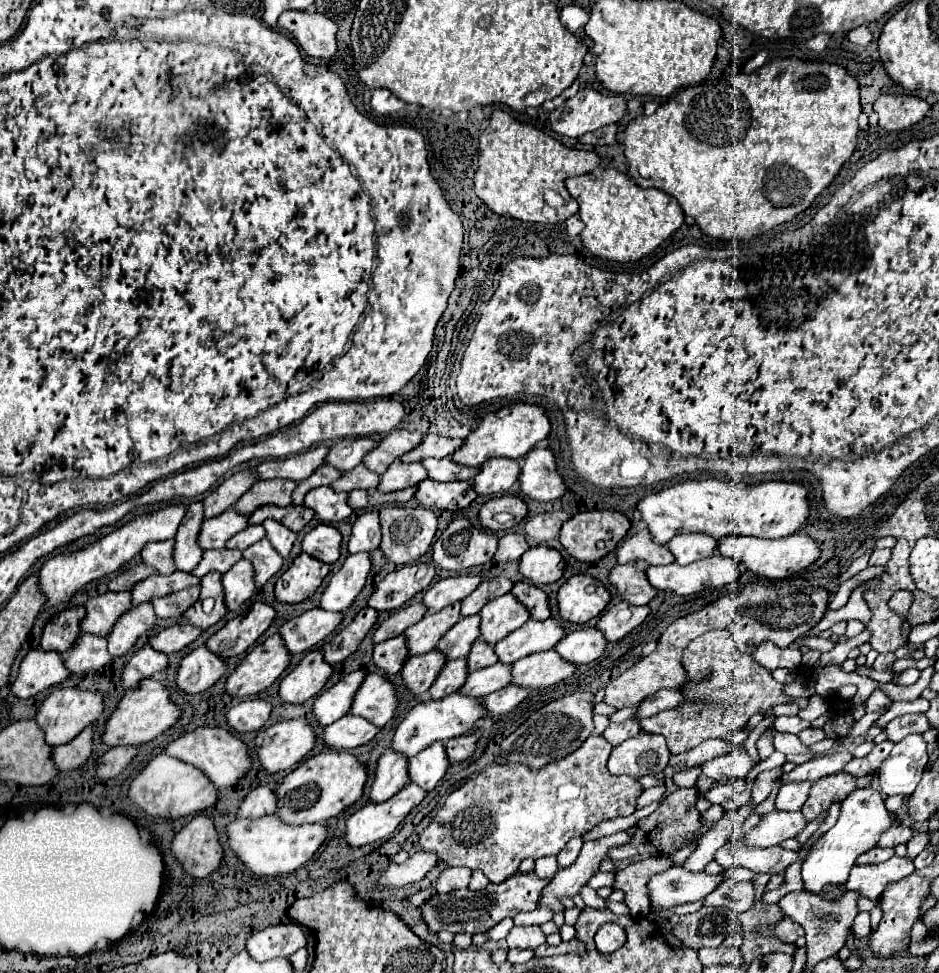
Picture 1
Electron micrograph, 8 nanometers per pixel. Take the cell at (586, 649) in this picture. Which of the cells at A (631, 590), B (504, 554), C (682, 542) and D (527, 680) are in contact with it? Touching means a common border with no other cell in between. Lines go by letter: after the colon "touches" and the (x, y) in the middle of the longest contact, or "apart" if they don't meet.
A: apart
B: apart
C: apart
D: touches (563, 658)

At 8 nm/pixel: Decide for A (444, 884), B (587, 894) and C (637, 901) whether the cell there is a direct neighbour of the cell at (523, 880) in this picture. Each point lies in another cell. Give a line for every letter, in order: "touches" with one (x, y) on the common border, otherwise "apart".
A: touches (451, 890)
B: apart
C: apart

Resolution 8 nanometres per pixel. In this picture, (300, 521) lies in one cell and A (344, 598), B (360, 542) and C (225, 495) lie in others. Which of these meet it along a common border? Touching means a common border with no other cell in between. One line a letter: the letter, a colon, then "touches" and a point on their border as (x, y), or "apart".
A: apart
B: apart
C: apart

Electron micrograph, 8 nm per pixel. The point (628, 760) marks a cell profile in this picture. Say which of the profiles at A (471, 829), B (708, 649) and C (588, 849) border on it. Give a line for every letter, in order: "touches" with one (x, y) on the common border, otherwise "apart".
A: touches (614, 773)
B: touches (663, 737)
C: apart

